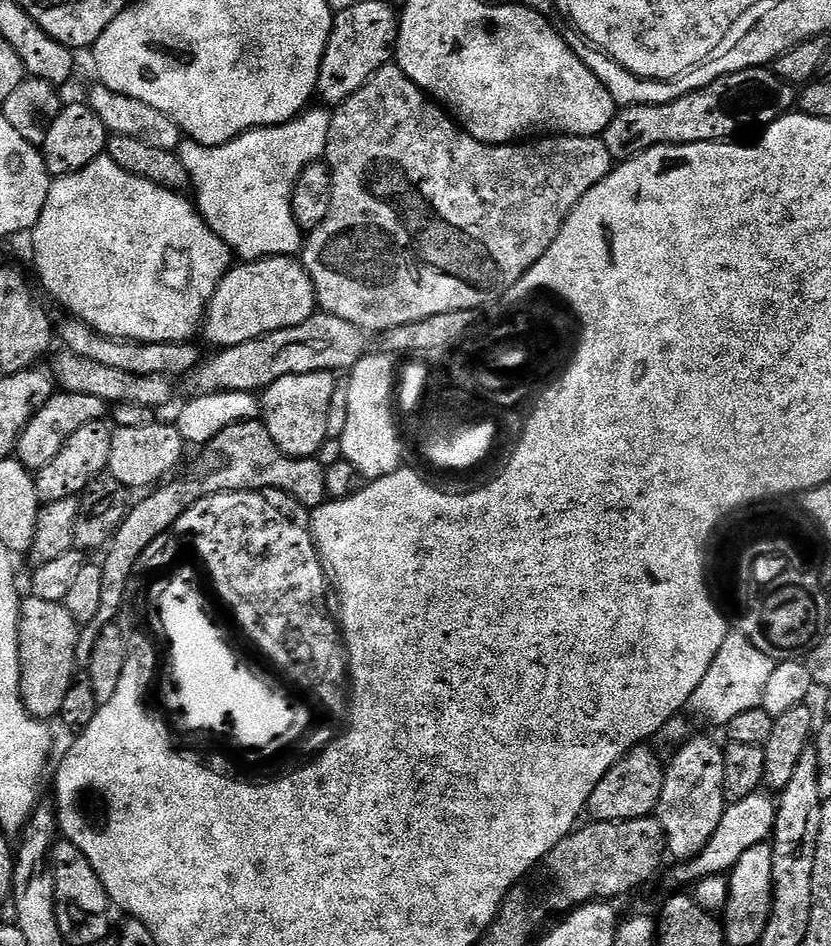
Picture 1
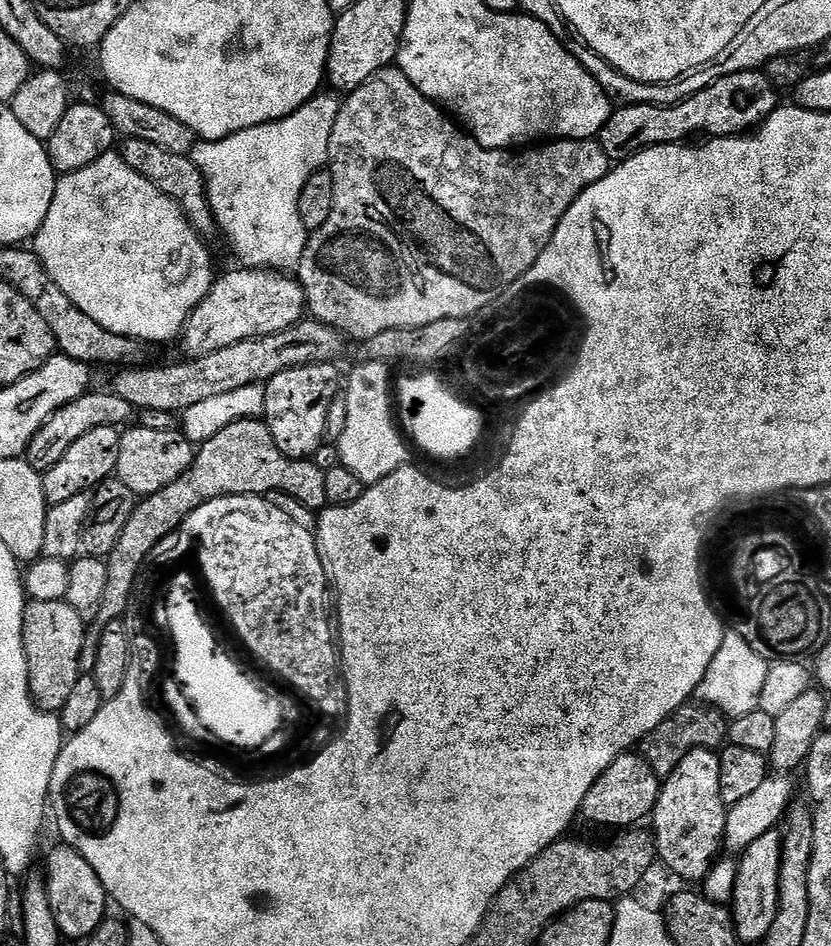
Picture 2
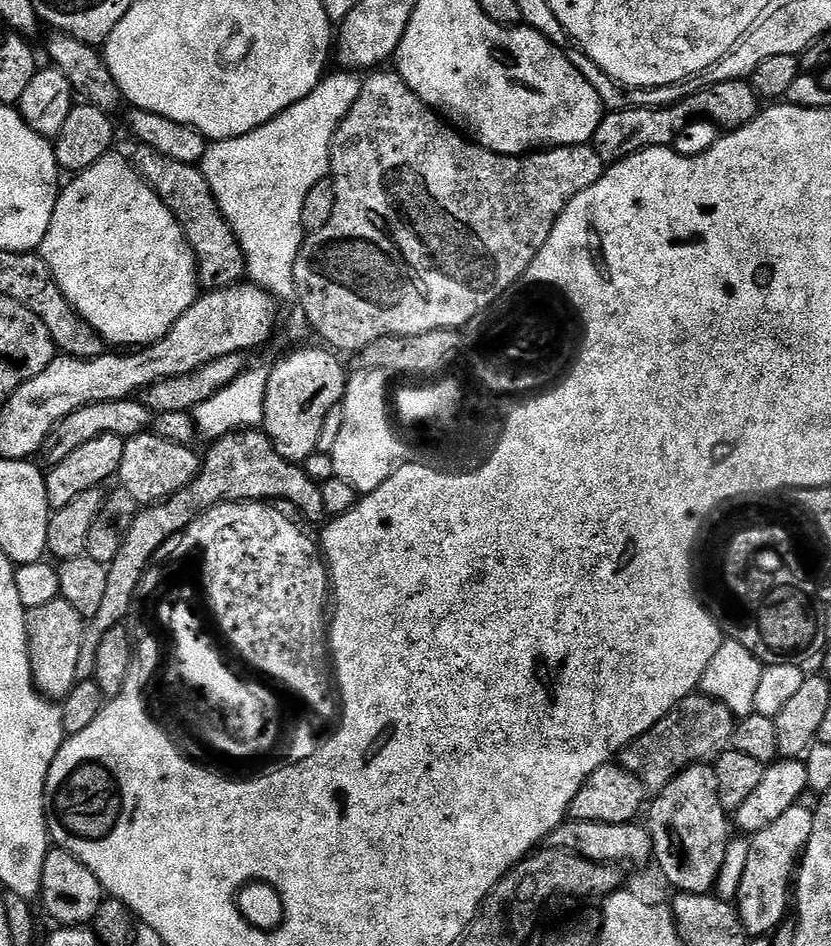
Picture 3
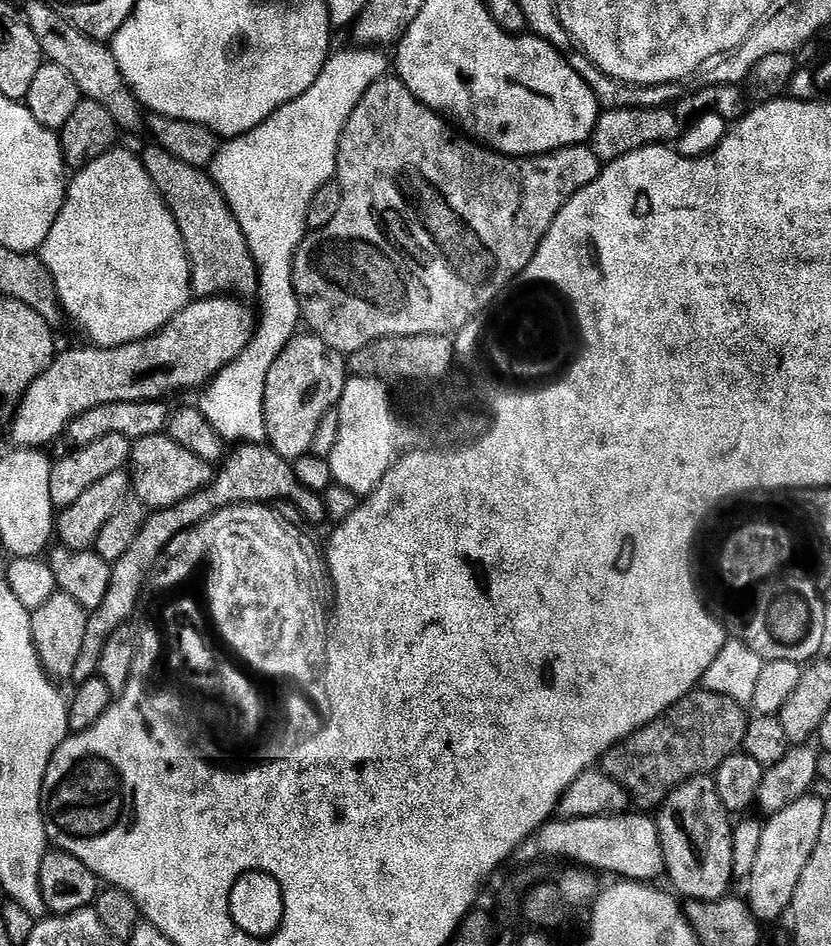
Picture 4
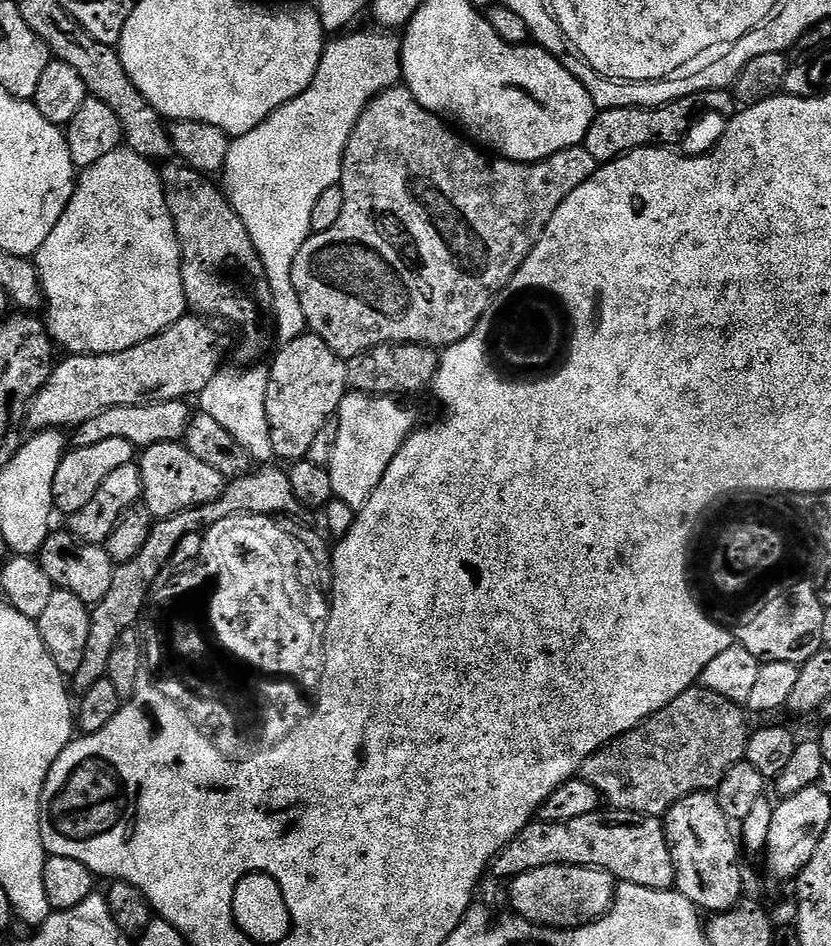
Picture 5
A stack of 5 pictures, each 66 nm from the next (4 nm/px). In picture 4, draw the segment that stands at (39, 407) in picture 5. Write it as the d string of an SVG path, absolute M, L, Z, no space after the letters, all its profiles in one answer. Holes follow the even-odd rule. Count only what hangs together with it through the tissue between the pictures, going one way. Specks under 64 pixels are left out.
M212 296L196 298L154 336L145 340L123 344L117 348L72 348L69 352L61 351L56 361L41 374L26 390L12 420L10 435L17 449L47 449L55 445L56 439L66 430L74 418L94 410L94 406L106 406L110 402L142 402L143 400L163 401L171 392L188 392L191 388L200 390L213 380L218 373L246 346L255 336L258 327L258 316L247 308L245 301L231 296Z

